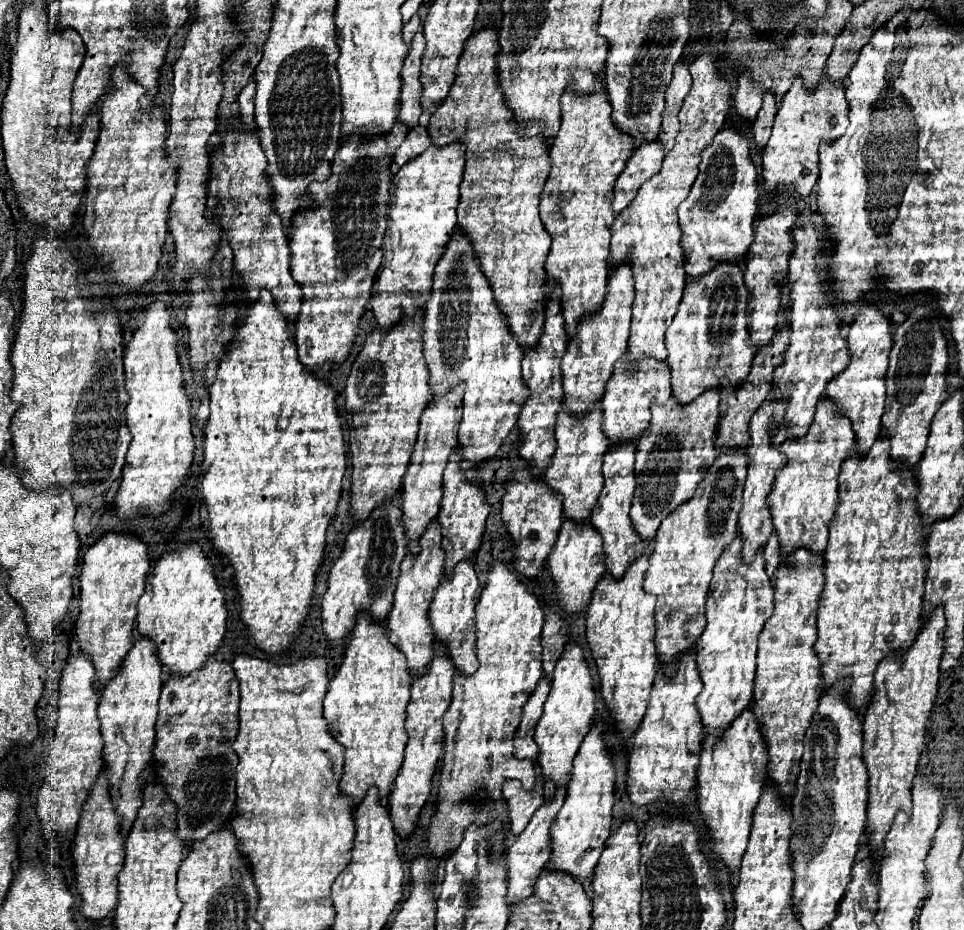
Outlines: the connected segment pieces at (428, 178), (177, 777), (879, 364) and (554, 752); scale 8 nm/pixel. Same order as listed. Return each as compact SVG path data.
M453 142L447 146L431 144L431 148L427 148L423 154L403 164L395 178L391 180L391 200L387 204L387 232L383 238L383 262L369 300L375 320L381 328L389 328L389 324L395 324L395 320L401 318L401 312L411 316L415 314L417 308L427 304L433 268L439 256L443 254L443 244L447 244L447 236L453 232L457 224L455 210L459 204L459 184L463 178L463 166L465 166L465 146L461 142L459 144Z
M215 656L207 658L207 664L193 670L187 676L169 674L159 698L159 718L157 718L157 738L153 748L155 768L161 780L167 786L167 792L175 804L179 804L179 834L187 840L185 846L191 846L195 840L215 832L231 814L235 804L235 766L237 754L233 750L233 742L237 736L239 720L239 684L233 668L227 662L217 660Z
M863 302L859 316L849 326L849 350L851 360L849 366L837 374L827 384L827 396L833 398L839 404L839 412L849 416L855 430L855 440L859 452L867 452L871 444L875 442L875 436L881 432L881 416L885 408L885 374L889 364L889 352L891 352L891 320L881 312L881 306L875 302Z
M569 642L557 660L553 670L551 692L543 706L543 716L535 726L535 742L539 746L539 764L543 768L543 776L551 778L555 784L569 782L573 758L587 734L595 716L595 692L593 692L593 676L583 656L583 648L577 642Z

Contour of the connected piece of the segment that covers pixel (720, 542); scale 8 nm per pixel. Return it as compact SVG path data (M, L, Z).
M721 448L705 478L699 482L697 494L675 508L675 512L671 512L657 530L643 588L657 596L655 644L657 656L667 666L667 672L671 672L675 656L697 644L697 638L705 628L705 598L709 592L711 572L719 552L723 552L723 548L731 542L731 536L737 532L747 460L745 448Z

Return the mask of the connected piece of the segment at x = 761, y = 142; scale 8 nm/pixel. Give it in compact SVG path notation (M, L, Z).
M765 92L763 96L763 106L755 118L755 124L753 124L753 138L755 138L755 144L757 148L763 148L771 136L771 126L773 126L773 118L777 114L777 98L775 94L771 92Z

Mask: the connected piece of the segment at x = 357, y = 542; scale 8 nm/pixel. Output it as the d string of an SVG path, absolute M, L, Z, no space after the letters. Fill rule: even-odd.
M385 500L369 514L369 518L357 520L353 524L353 528L349 530L343 552L329 572L327 592L321 600L323 628L325 628L325 634L329 636L329 646L335 646L349 638L349 632L355 624L355 614L359 610L369 610L379 620L385 620L387 612L391 610L391 600L393 600L393 592L395 592L395 584L397 584L397 576L399 576L399 564L401 564L403 556L407 554L407 536L405 536L401 518L403 518L403 512L401 512L401 506L397 504L397 500Z

